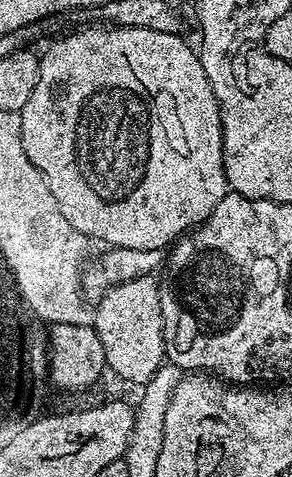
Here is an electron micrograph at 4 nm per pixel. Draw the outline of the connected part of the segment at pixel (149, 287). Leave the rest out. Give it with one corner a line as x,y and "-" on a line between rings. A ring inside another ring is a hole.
144,275
108,289
94,306
93,326
104,347
106,368
121,380
142,387
164,364
163,320
156,278
154,281
150,275

